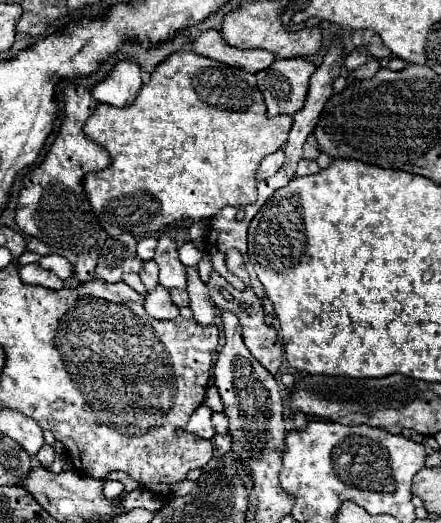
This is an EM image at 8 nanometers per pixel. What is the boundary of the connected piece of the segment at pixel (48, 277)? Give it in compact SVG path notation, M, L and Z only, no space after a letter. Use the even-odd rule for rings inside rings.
M39 263L21 265L19 279L27 285L39 285L39 287L47 287L47 289L63 289L65 287L65 283L59 277L55 277L55 273L43 269Z

